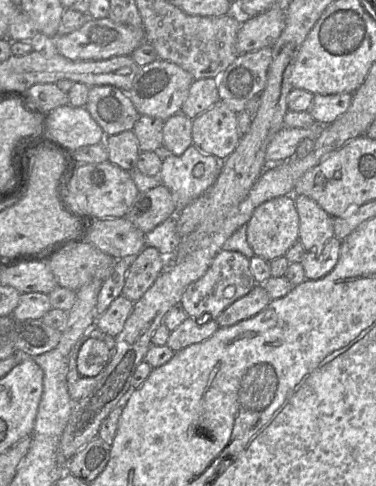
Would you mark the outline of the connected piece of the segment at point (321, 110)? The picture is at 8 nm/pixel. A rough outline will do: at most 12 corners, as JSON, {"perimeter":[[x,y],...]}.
{"perimeter":[[350,93],[313,95],[307,112],[328,125],[346,112]]}

